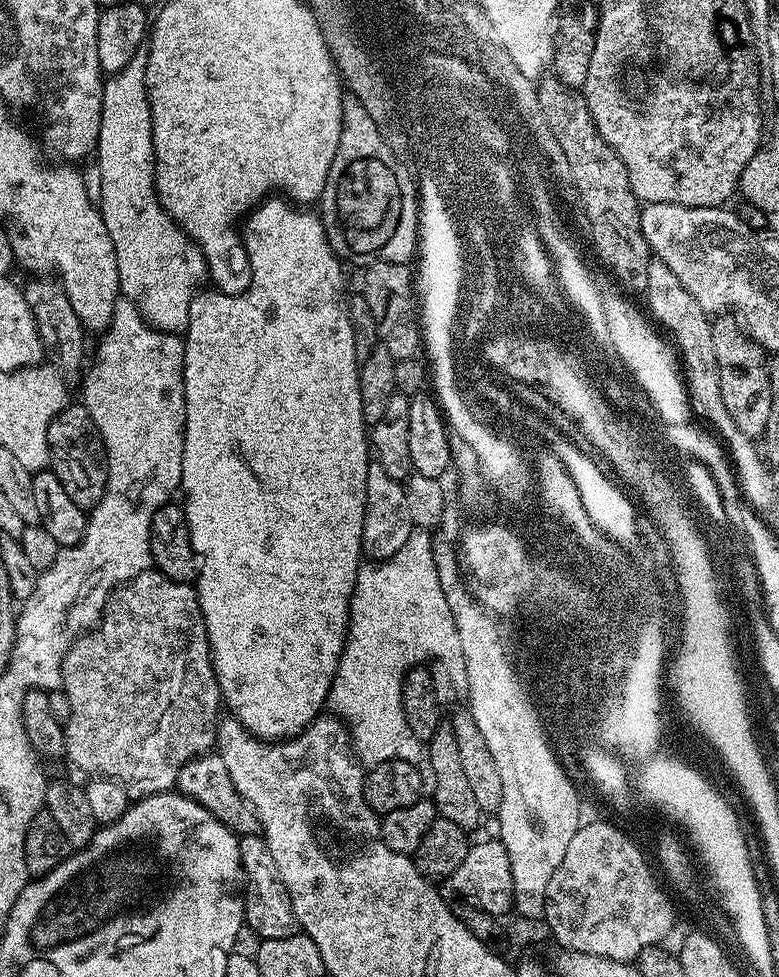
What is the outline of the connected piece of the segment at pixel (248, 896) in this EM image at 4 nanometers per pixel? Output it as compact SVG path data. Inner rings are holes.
M244 834L239 837L239 842L242 880L248 883L242 888L245 925L249 929L252 927L260 940L297 935L298 925L290 906L290 894L278 874L278 866L274 866L274 858L270 858L263 835Z

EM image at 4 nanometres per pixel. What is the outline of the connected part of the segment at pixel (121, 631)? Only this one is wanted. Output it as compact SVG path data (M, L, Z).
M155 570L138 574L128 583L120 585L109 596L108 604L104 608L104 615L100 617L99 624L81 634L70 646L70 650L62 662L62 689L66 701L66 719L63 723L64 737L66 738L64 751L67 759L72 759L74 767L81 768L84 772L92 772L88 774L109 776L111 780L116 780L124 785L129 793L135 794L137 797L173 791L184 763L193 760L195 756L205 755L211 749L208 747L213 747L216 744L214 721L217 719L216 711L221 711L222 708L220 687L212 669L212 652L208 649L208 635L195 587L192 584L174 582Z

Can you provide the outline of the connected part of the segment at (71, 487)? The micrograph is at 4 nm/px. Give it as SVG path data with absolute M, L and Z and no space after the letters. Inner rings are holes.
M72 402L61 410L47 428L47 442L50 452L50 468L62 482L62 490L70 494L74 506L91 510L104 497L108 481L108 454L96 429L95 423L83 403Z

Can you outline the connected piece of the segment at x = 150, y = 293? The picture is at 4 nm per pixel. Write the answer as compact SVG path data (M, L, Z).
M144 45L138 48L138 51L130 62L126 64L120 71L111 73L104 82L102 90L102 126L98 130L98 143L94 153L95 167L101 172L101 198L98 203L100 213L102 214L102 222L106 222L106 230L110 234L110 242L114 242L114 250L118 258L118 278L120 279L121 293L127 299L136 305L143 316L145 322L150 328L156 328L158 331L170 333L183 333L188 326L190 318L190 302L196 297L200 284L206 280L206 261L204 253L200 250L200 245L191 240L184 233L183 228L173 220L172 215L160 204L160 199L156 193L156 159L154 158L154 142L152 141L152 111L150 110L150 102L148 101L148 87L146 86L146 62L148 61L148 47Z

